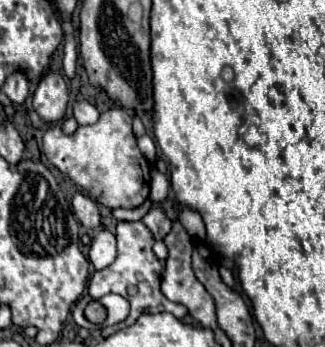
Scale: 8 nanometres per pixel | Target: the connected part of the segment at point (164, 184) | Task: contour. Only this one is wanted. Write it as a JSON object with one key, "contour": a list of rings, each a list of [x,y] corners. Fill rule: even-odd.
{"contour":[[[153,167],[151,169],[151,195],[149,195],[149,199],[155,203],[163,203],[167,199],[167,189],[169,189],[167,177]]]}

